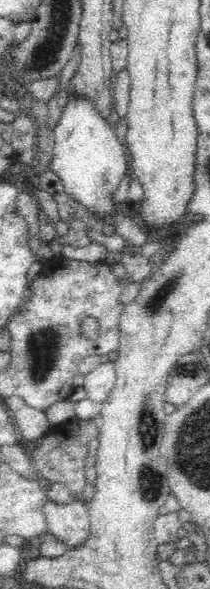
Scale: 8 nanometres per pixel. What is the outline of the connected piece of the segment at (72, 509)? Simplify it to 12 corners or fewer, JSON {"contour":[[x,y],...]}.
{"contour":[[47,500],[48,532],[67,549],[85,545],[91,532],[87,502]]}

